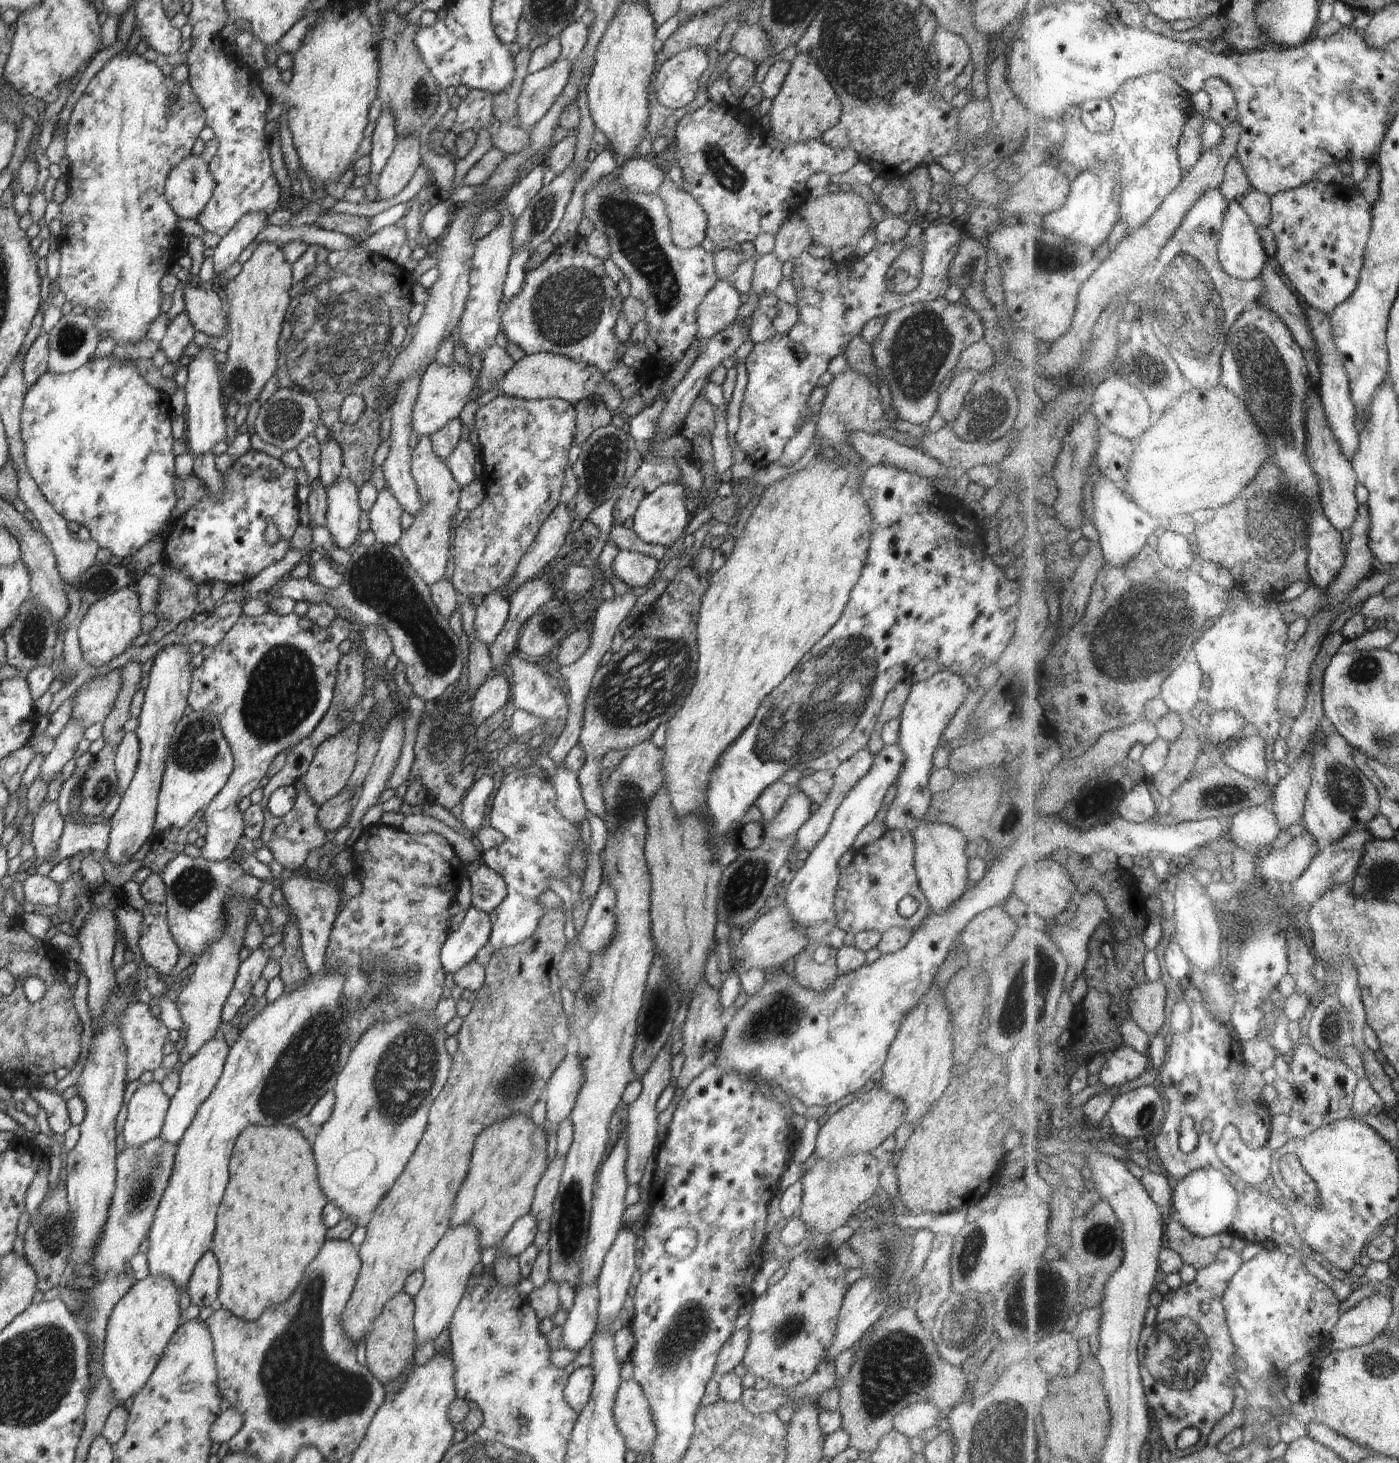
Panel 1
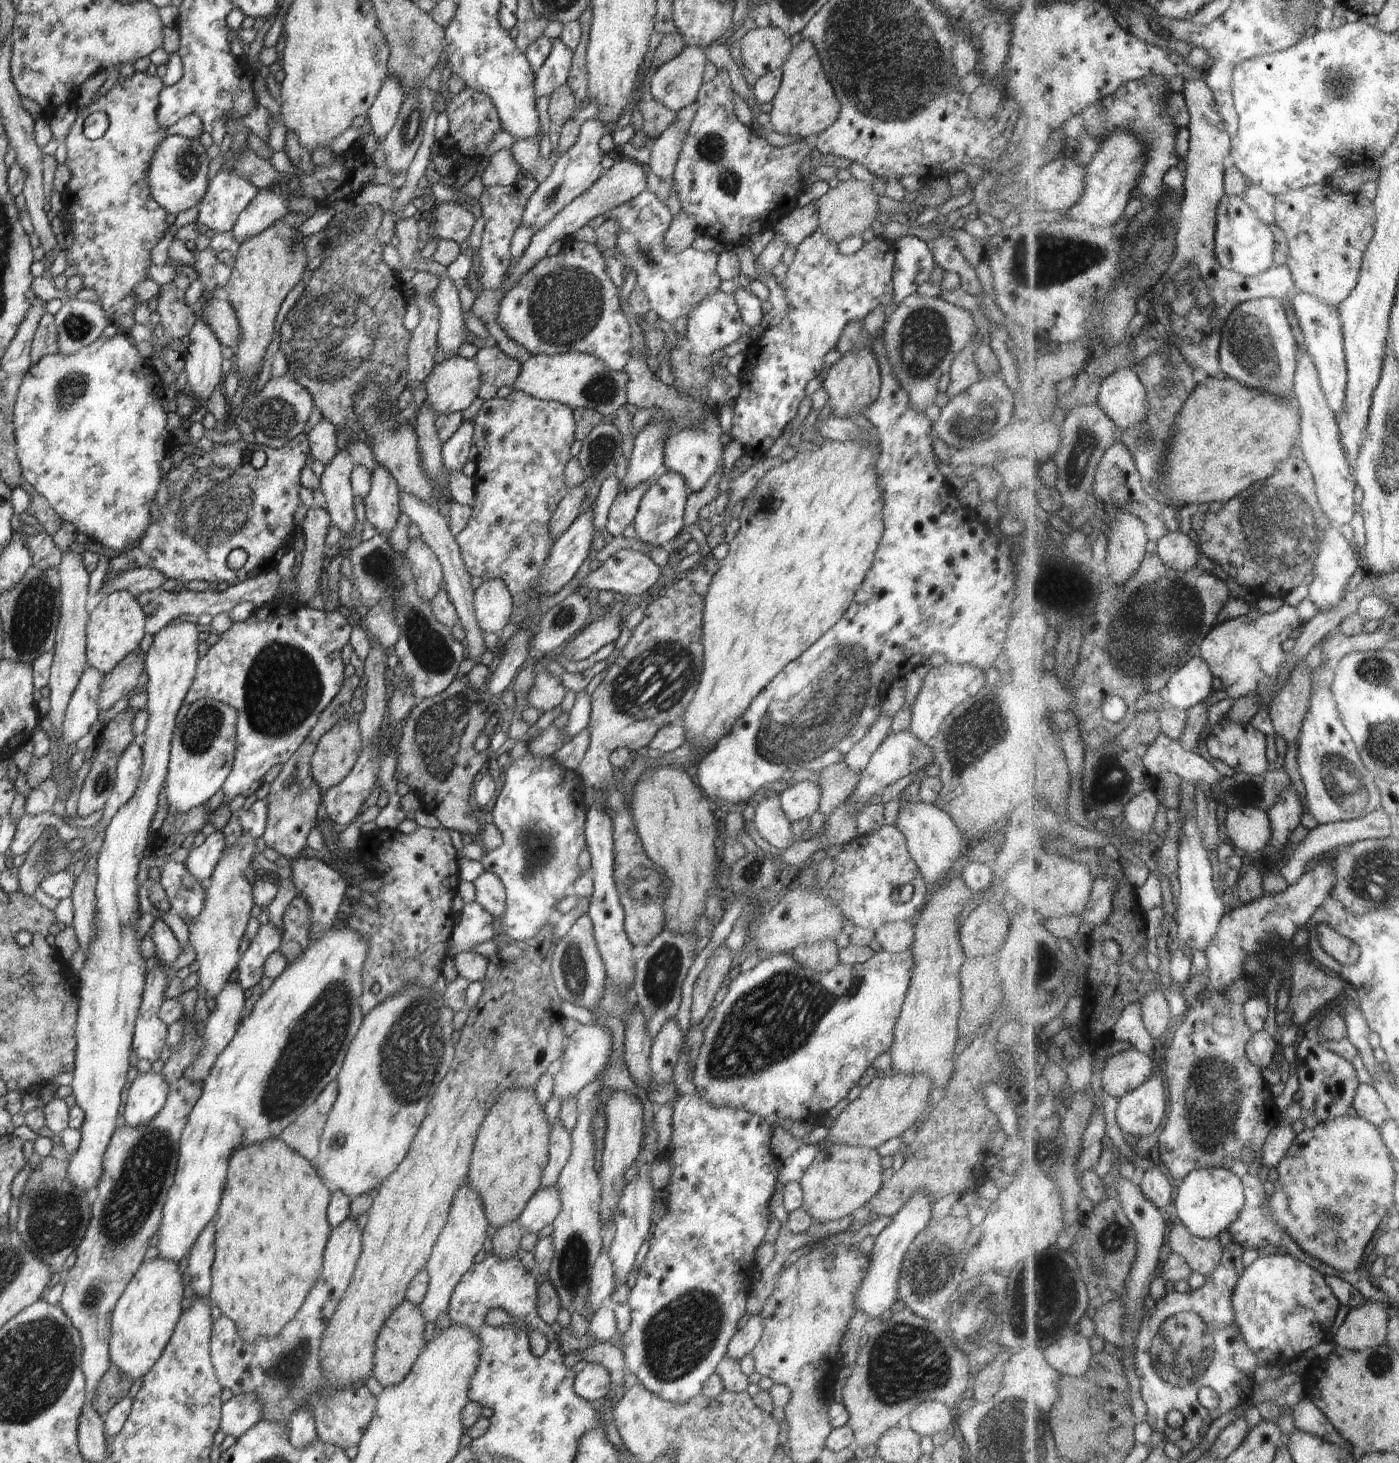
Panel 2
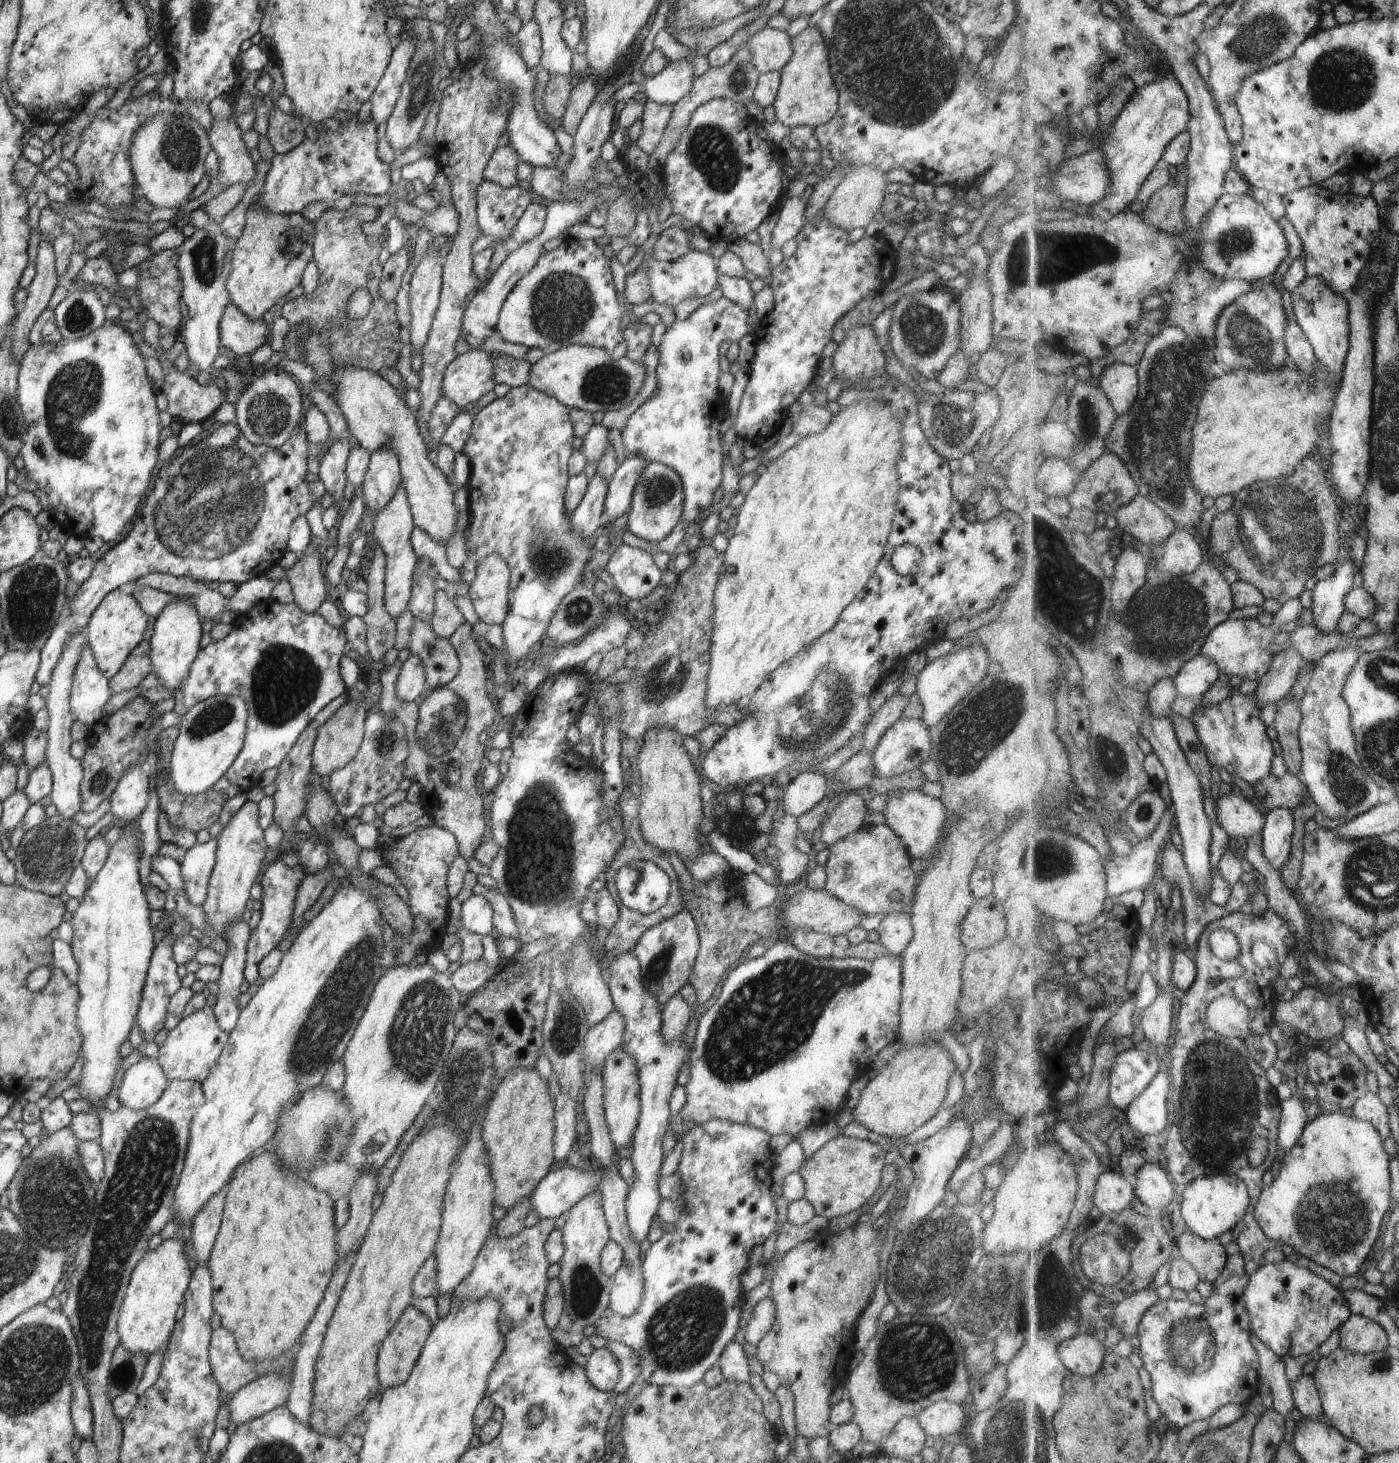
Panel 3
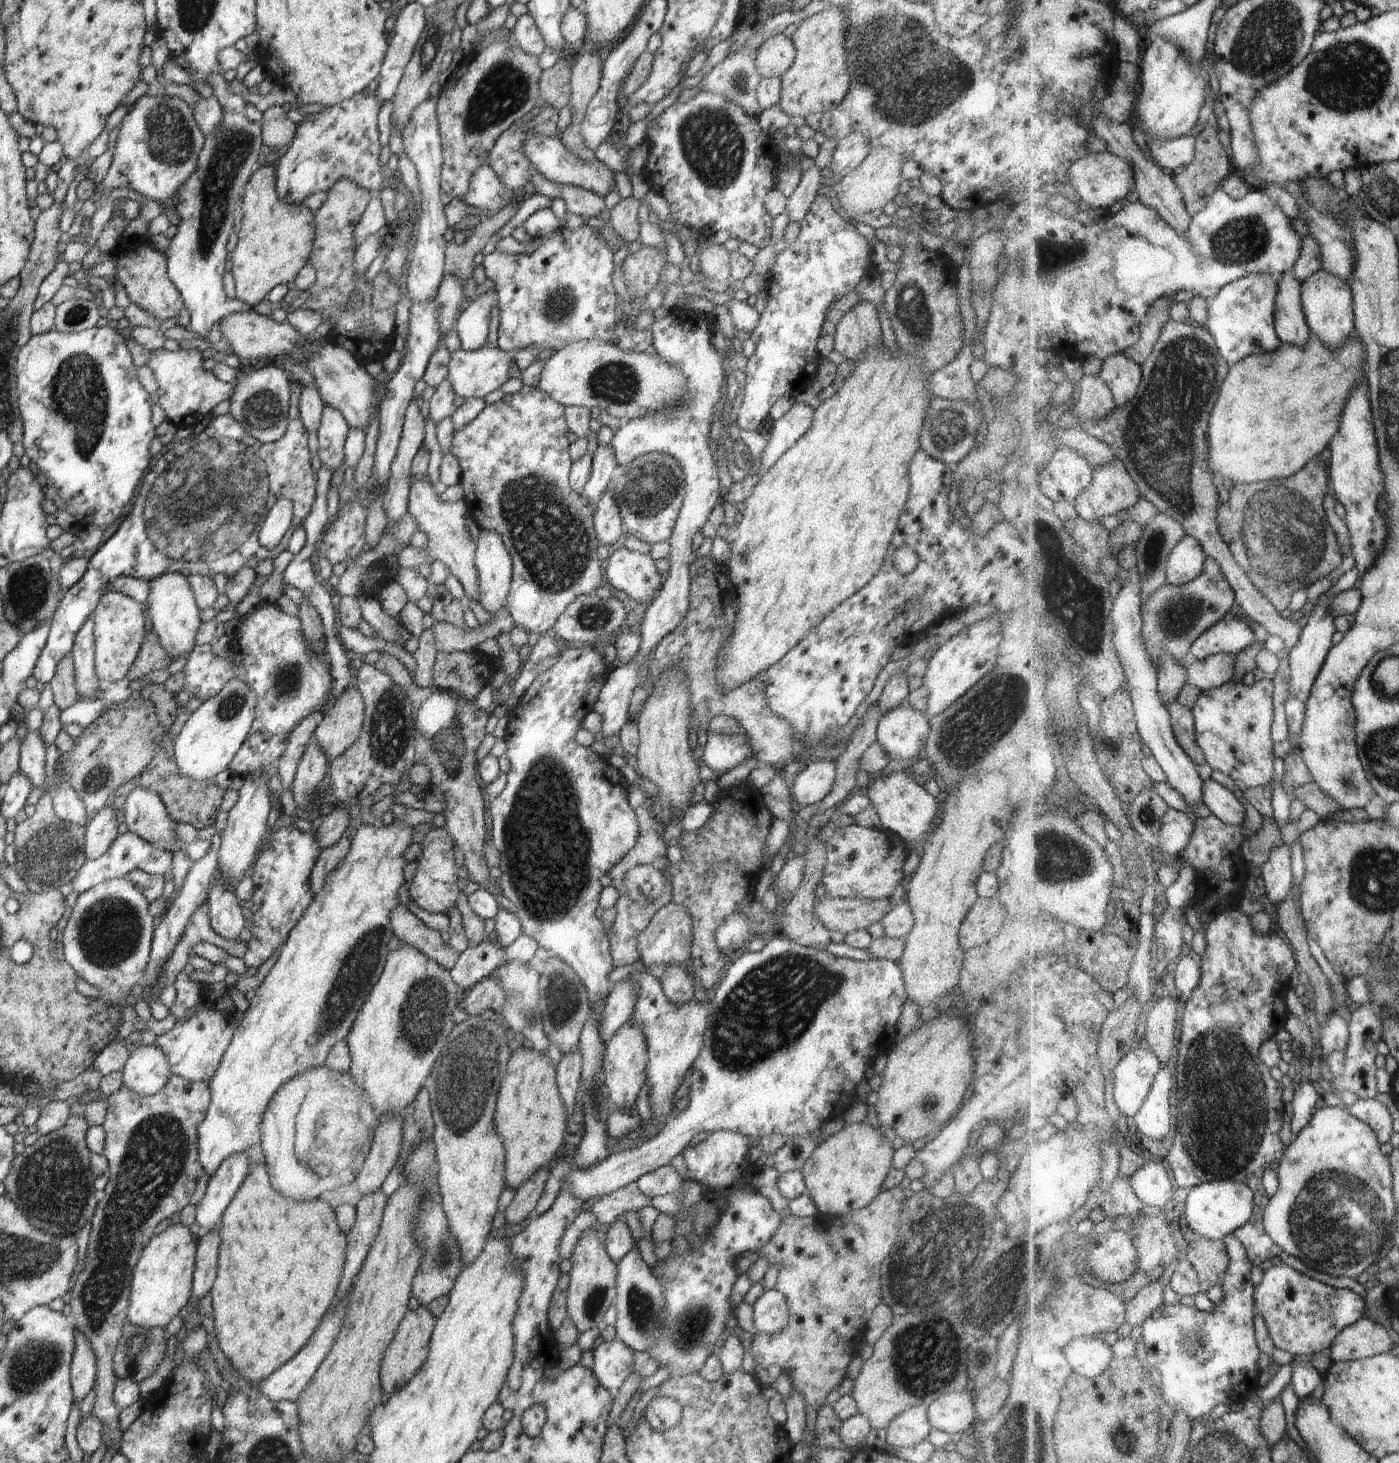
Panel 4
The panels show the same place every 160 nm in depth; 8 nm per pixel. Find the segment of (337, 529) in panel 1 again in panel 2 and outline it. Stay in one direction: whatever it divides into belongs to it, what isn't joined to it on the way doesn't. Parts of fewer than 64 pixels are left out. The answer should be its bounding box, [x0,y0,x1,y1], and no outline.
[320,449,359,534]

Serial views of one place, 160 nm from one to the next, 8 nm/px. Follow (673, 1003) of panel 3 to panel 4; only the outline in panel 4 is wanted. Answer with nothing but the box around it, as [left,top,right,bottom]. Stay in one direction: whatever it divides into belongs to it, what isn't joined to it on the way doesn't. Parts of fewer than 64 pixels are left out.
[659,965,694,1004]

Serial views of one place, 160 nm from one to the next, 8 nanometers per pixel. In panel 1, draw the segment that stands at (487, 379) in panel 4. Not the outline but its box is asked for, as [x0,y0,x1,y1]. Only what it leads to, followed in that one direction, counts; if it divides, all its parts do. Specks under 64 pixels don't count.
[411,361,474,438]

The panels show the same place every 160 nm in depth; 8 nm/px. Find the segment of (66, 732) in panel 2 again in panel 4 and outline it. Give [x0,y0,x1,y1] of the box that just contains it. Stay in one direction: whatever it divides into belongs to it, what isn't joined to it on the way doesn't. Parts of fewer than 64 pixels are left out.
[71,616,103,699]

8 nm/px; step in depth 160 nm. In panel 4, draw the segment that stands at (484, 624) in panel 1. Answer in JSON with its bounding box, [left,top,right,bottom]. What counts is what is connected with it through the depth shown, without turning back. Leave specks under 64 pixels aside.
[475,529,513,615]

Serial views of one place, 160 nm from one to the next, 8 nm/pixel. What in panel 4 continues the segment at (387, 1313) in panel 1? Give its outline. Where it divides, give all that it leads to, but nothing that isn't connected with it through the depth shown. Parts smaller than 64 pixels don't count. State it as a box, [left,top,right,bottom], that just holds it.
[379,1305,435,1394]

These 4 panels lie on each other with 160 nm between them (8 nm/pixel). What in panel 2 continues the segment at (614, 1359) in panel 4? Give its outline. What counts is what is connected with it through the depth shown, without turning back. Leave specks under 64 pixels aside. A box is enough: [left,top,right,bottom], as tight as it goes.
[573,1363,609,1404]

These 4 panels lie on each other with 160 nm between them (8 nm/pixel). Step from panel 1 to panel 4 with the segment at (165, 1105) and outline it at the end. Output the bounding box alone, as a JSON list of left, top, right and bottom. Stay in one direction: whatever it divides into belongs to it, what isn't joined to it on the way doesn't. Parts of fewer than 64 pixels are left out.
[123,1044,172,1095]

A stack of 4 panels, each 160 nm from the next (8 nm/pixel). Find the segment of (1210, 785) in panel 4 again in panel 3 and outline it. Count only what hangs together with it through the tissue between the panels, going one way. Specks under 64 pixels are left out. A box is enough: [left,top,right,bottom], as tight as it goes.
[1217,790,1267,839]

